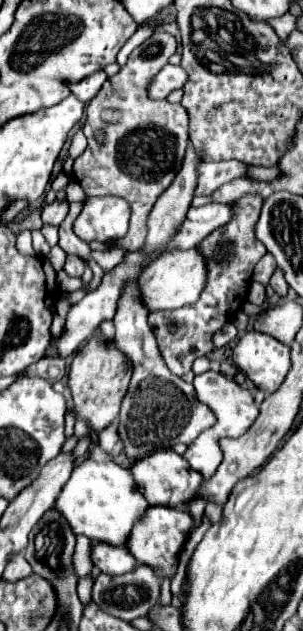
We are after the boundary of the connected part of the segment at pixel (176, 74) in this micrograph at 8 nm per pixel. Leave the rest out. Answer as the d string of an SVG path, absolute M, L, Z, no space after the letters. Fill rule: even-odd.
M167 64L151 82L151 98L167 98L169 92L179 90L187 84L187 72L181 66Z

